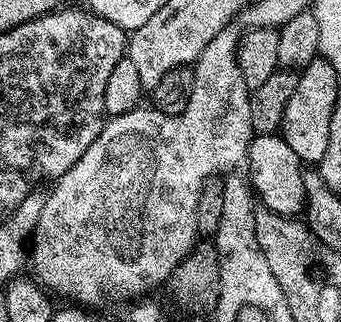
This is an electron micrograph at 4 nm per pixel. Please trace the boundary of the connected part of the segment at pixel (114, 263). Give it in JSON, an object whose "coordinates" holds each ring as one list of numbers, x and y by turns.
{"coordinates":[[231,24,225,26,216,36,212,36,212,40,208,40,204,52,198,61,193,63,194,87,192,88,192,96,188,96,188,104,184,108,184,112,165,114,153,108,147,108,147,110,139,108,127,114,110,118,103,125,100,136,96,136,96,140,88,148,88,152,84,152,84,156,80,156,80,160,76,160,76,164,72,164,72,168,68,168,68,172,64,172,61,178,53,183,54,191,45,195,44,212,40,212,40,224,36,224,32,239,32,266,34,262,34,270,38,273,36,275,37,281,43,287,49,288,51,291,53,291,52,289,59,290,62,294,71,294,74,298,94,298,97,294,102,294,107,290,108,293,115,294,118,298,138,300,149,295,151,293,149,290,153,286,158,286,161,282,163,285,169,279,171,272,178,267,180,260,184,260,184,256,194,249,196,239,199,237,196,224,196,204,200,200,200,192,204,188,204,184,209,182,211,178,237,167,234,165,237,162,239,165,245,159,246,150,250,147,250,141,255,136,252,128,252,108,250,107,252,91,248,88,248,84,244,84,244,72,240,72,238,67,238,41,242,39,243,33,243,27]]}

